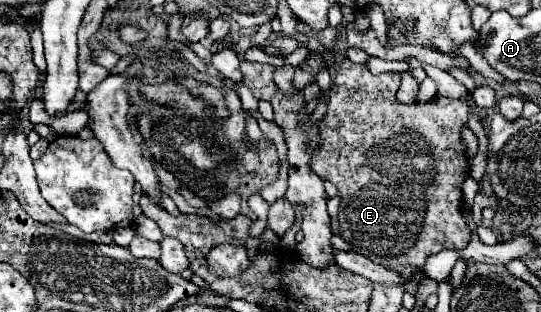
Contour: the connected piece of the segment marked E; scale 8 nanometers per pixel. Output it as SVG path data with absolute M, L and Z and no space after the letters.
M348 57L338 65L334 79L332 79L332 87L328 91L328 111L324 115L324 119L318 125L318 135L320 135L320 143L316 153L312 155L312 171L320 177L320 179L328 179L336 185L338 195L340 195L340 211L338 211L338 223L340 223L340 237L352 247L352 251L356 253L364 253L368 259L400 273L400 277L406 281L408 277L412 277L414 271L420 271L426 263L426 259L434 253L440 253L444 249L464 249L470 241L470 229L464 223L464 217L460 213L462 207L462 181L468 175L468 163L466 163L466 155L464 155L464 145L460 139L460 127L466 125L468 121L468 109L470 105L466 101L458 101L458 99L448 99L448 97L434 97L428 103L412 103L412 105L402 105L394 99L396 91L400 87L400 75L398 73L380 73L374 75L370 73L368 65L360 65L350 61Z

